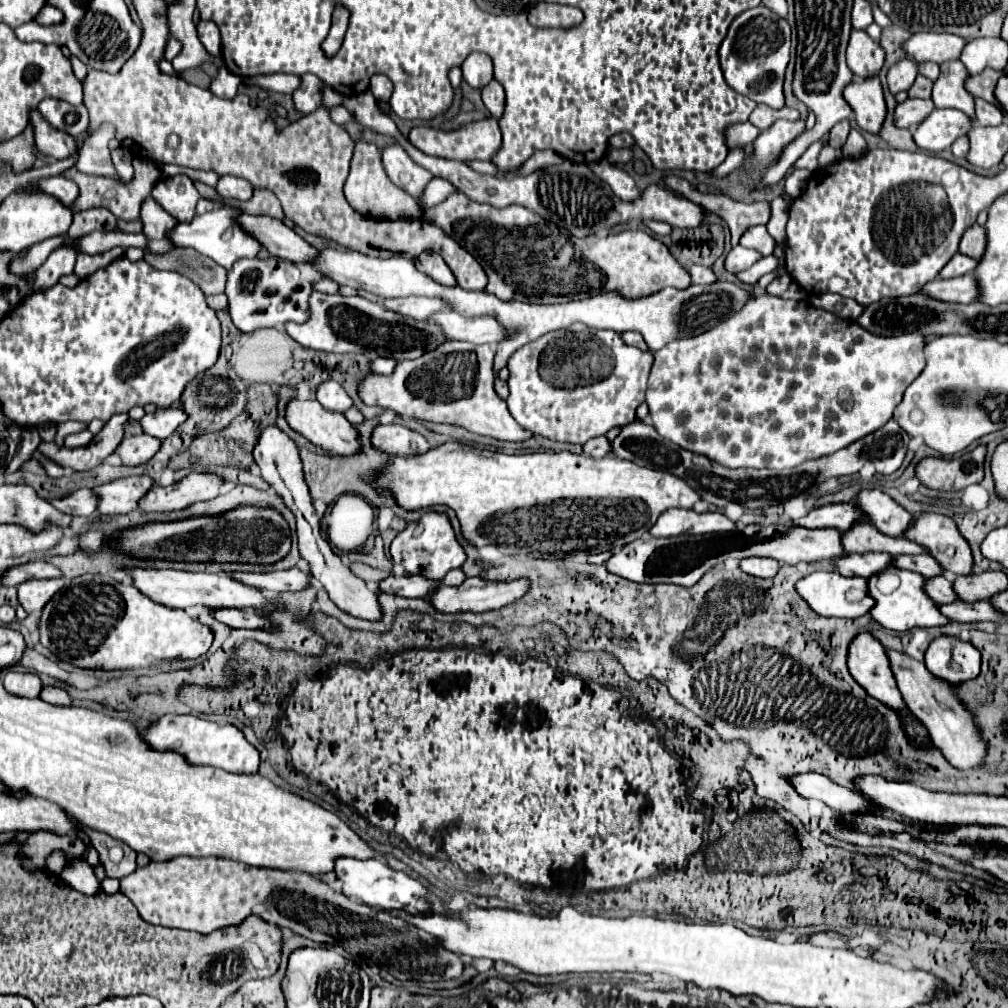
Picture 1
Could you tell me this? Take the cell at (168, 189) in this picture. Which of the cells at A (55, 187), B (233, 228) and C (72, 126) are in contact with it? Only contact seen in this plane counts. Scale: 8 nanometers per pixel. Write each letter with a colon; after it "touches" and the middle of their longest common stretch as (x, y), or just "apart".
A: apart
B: touches (188, 220)
C: apart

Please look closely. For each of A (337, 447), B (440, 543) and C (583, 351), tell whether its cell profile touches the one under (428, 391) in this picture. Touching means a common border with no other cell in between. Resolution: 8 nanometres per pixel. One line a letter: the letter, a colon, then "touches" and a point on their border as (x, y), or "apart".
A: apart
B: apart
C: touches (515, 419)

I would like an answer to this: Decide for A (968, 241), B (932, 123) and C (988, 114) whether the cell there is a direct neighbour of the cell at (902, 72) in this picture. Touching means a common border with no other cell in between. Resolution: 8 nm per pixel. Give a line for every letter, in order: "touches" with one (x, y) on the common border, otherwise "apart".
A: apart
B: apart
C: apart

